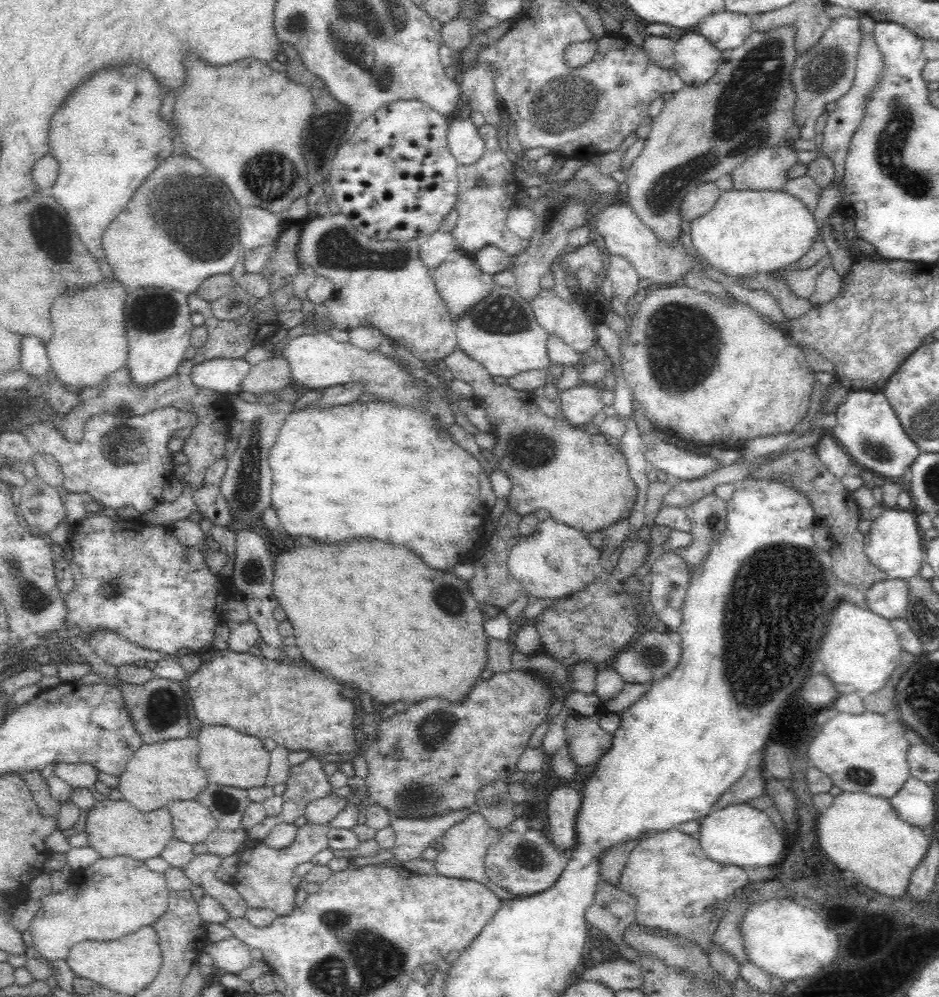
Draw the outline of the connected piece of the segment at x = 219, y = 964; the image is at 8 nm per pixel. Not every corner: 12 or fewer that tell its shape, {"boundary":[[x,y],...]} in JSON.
{"boundary":[[236,937],[207,941],[204,952],[222,971],[243,975],[251,948]]}

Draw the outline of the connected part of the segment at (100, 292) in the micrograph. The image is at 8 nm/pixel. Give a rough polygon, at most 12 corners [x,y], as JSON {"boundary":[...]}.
{"boundary":[[104,280],[56,298],[45,345],[64,384],[127,364],[128,291]]}

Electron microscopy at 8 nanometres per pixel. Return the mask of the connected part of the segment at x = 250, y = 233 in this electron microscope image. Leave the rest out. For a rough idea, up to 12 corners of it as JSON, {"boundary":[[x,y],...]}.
{"boundary":[[244,208],[239,241],[246,251],[276,243],[282,215]]}

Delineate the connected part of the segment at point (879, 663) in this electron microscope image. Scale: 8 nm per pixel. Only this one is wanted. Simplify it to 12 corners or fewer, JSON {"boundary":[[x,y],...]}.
{"boundary":[[841,599],[818,650],[839,688],[872,694],[900,666],[890,620]]}

